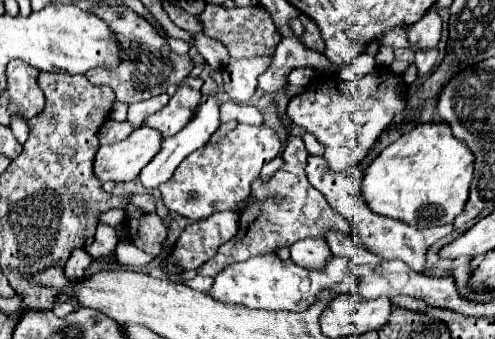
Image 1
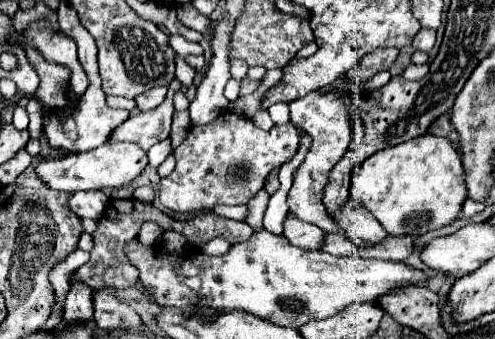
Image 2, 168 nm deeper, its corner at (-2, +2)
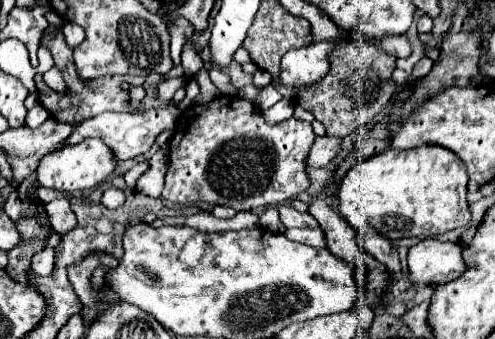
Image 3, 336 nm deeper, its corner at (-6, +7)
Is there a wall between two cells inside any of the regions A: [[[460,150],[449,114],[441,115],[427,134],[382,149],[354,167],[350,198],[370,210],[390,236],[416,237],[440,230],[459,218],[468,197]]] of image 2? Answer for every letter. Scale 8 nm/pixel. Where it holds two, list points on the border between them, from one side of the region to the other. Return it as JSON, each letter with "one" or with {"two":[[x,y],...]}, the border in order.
{"A":{"two":[[427,134],[444,136],[459,151]]}}

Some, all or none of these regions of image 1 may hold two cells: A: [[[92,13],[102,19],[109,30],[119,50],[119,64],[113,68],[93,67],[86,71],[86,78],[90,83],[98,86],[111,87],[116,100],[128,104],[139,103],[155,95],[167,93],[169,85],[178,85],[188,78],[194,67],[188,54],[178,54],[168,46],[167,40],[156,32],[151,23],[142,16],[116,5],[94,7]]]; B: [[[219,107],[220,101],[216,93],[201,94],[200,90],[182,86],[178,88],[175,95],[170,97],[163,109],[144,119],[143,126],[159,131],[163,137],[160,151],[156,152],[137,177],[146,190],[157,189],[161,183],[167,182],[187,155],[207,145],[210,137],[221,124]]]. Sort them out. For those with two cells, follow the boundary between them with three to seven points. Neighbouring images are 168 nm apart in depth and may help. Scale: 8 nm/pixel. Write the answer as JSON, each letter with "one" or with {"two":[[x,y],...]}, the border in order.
{"A":"one","B":{"two":[[201,94],[193,114],[183,126],[174,134],[163,138]]}}

